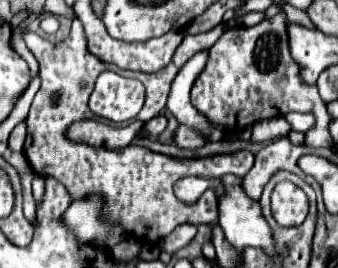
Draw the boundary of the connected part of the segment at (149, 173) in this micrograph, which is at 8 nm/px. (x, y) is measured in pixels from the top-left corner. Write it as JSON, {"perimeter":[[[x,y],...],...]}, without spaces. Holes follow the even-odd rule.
{"perimeter":[[[78,19],[72,23],[72,33],[60,45],[52,45],[36,33],[22,33],[26,47],[34,53],[40,65],[40,89],[32,101],[28,115],[26,143],[24,153],[35,172],[47,179],[53,177],[60,181],[73,201],[84,199],[88,195],[100,195],[104,199],[102,215],[106,221],[114,225],[122,225],[126,233],[134,233],[140,241],[144,241],[150,229],[156,225],[212,225],[218,219],[218,199],[214,197],[214,189],[204,191],[204,195],[194,205],[184,205],[174,197],[172,185],[186,177],[196,175],[204,179],[216,179],[226,173],[246,175],[254,165],[254,155],[250,151],[222,153],[212,157],[196,157],[196,159],[178,159],[162,153],[154,153],[142,145],[128,145],[124,149],[108,151],[94,149],[88,145],[68,145],[64,141],[64,129],[78,119],[98,119],[88,107],[88,97],[94,89],[98,75],[106,69],[114,69],[112,65],[100,61],[88,51],[88,41],[84,37],[84,27]],[[60,93],[60,103],[52,105],[50,95]]]}

